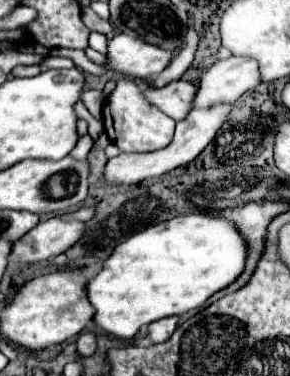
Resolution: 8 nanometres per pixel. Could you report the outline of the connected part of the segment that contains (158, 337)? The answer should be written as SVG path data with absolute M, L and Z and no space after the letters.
M165 317L165 319L159 319L159 321L151 323L147 327L147 339L151 343L165 343L173 335L175 325L177 325L177 319L179 317Z

